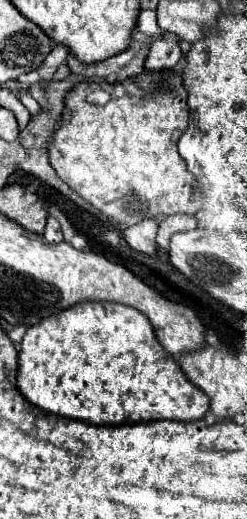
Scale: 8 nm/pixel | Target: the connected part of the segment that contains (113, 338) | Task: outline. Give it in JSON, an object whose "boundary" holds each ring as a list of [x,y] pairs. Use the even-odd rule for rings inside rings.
{"boundary":[[[79,302],[55,316],[31,326],[19,350],[17,386],[21,394],[45,412],[97,426],[121,426],[155,420],[201,420],[209,410],[209,398],[193,386],[175,358],[159,344],[149,320],[135,308],[113,302]]]}

